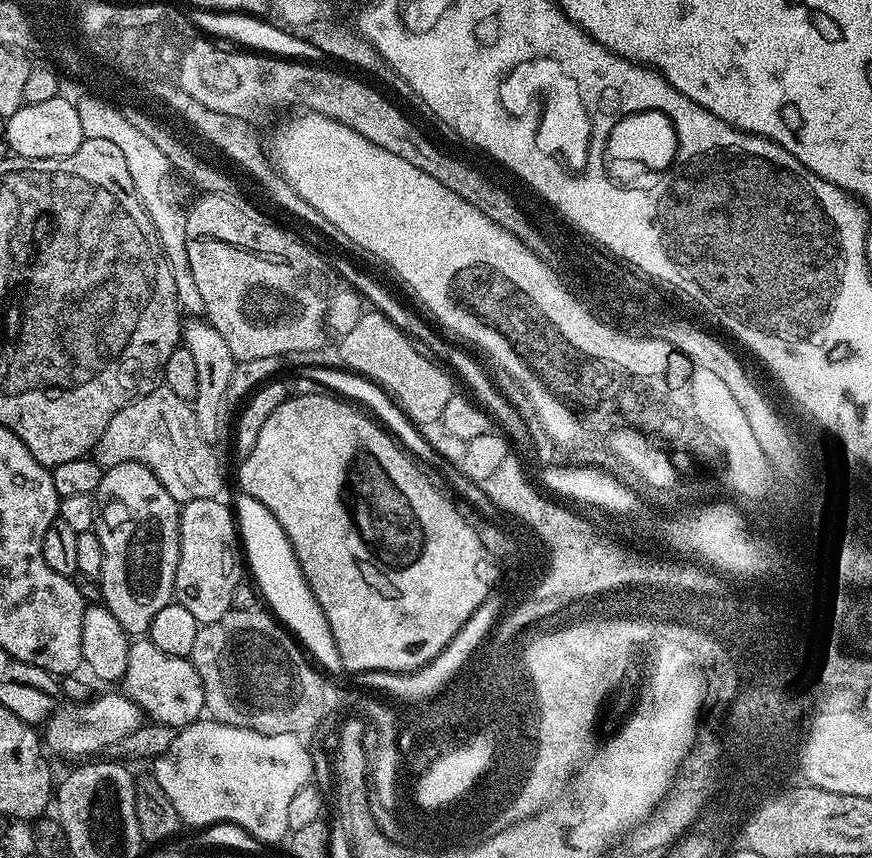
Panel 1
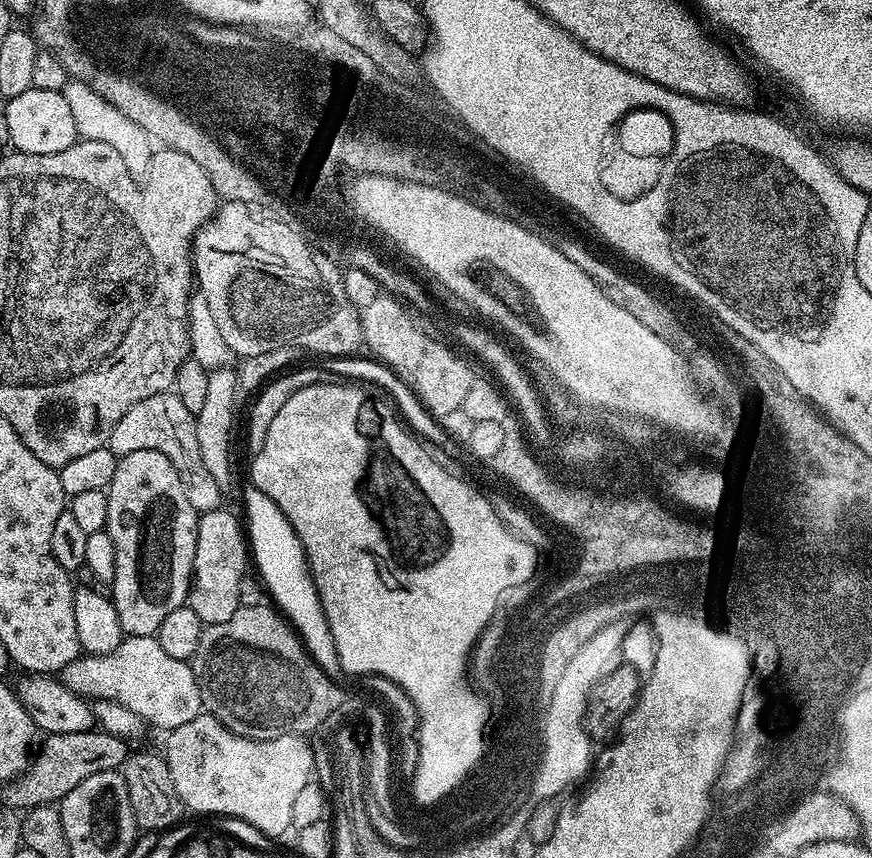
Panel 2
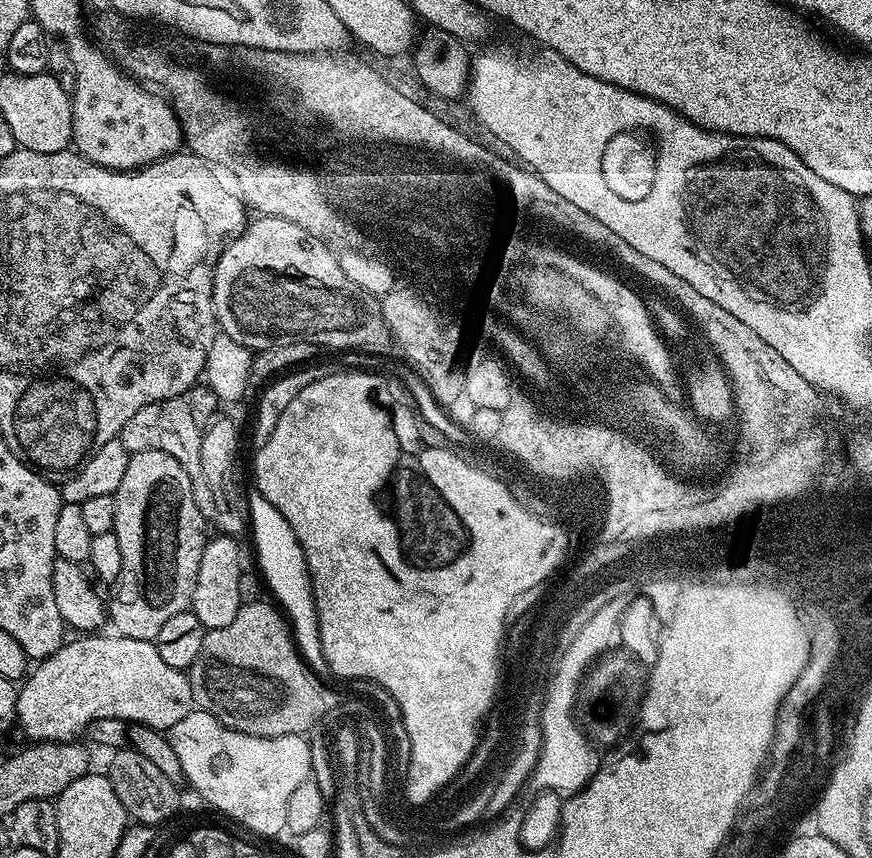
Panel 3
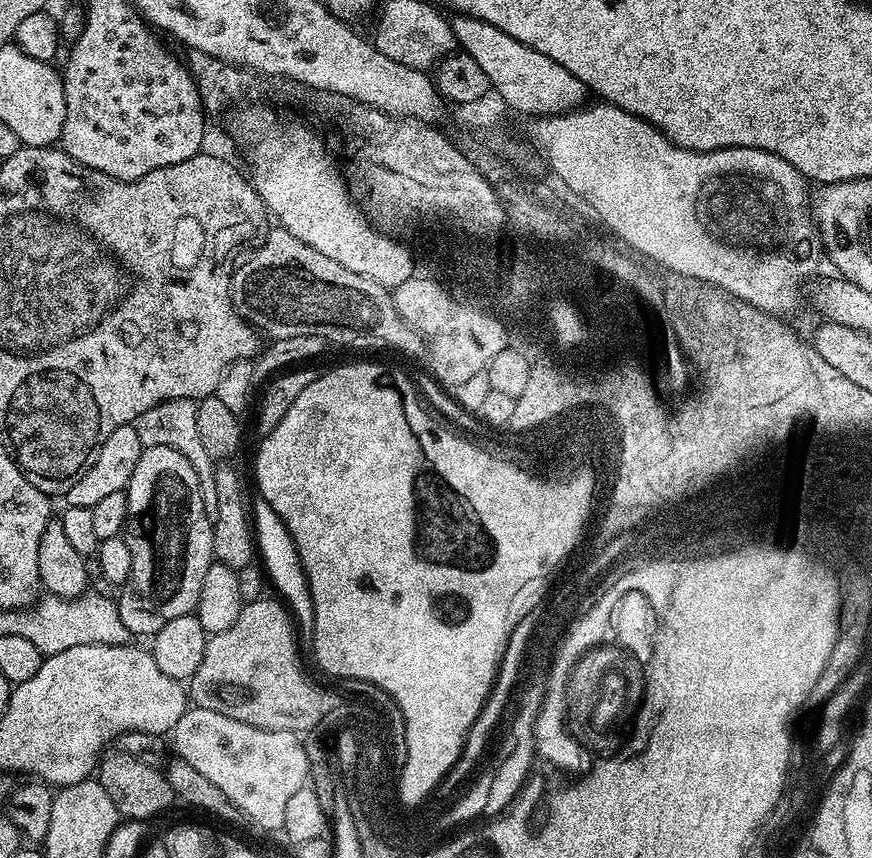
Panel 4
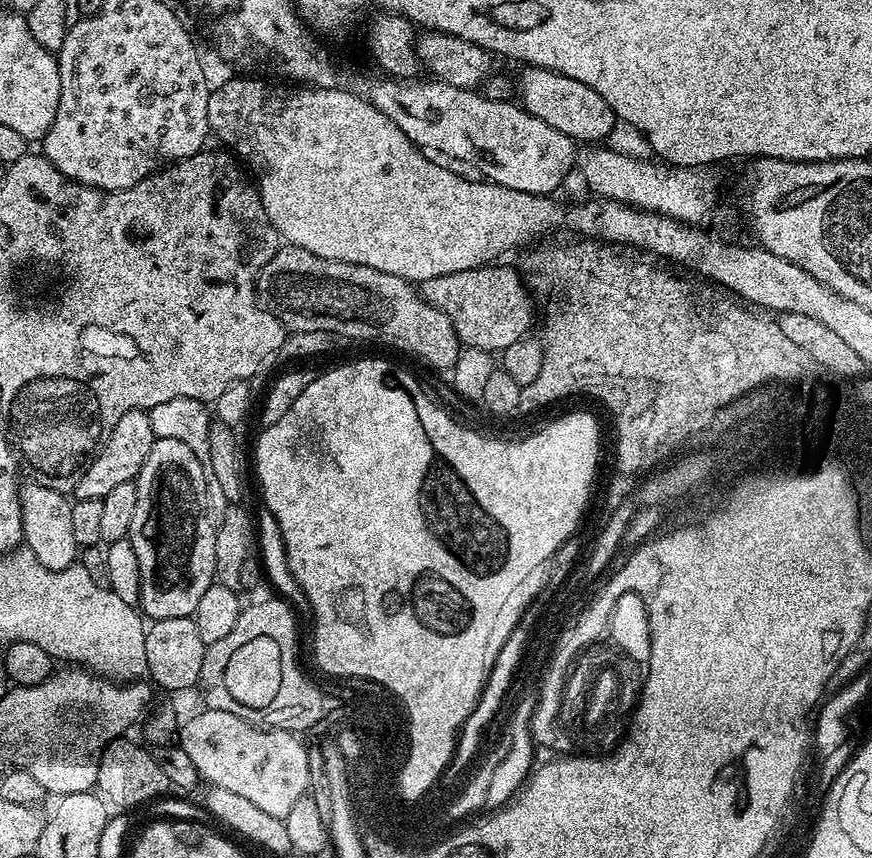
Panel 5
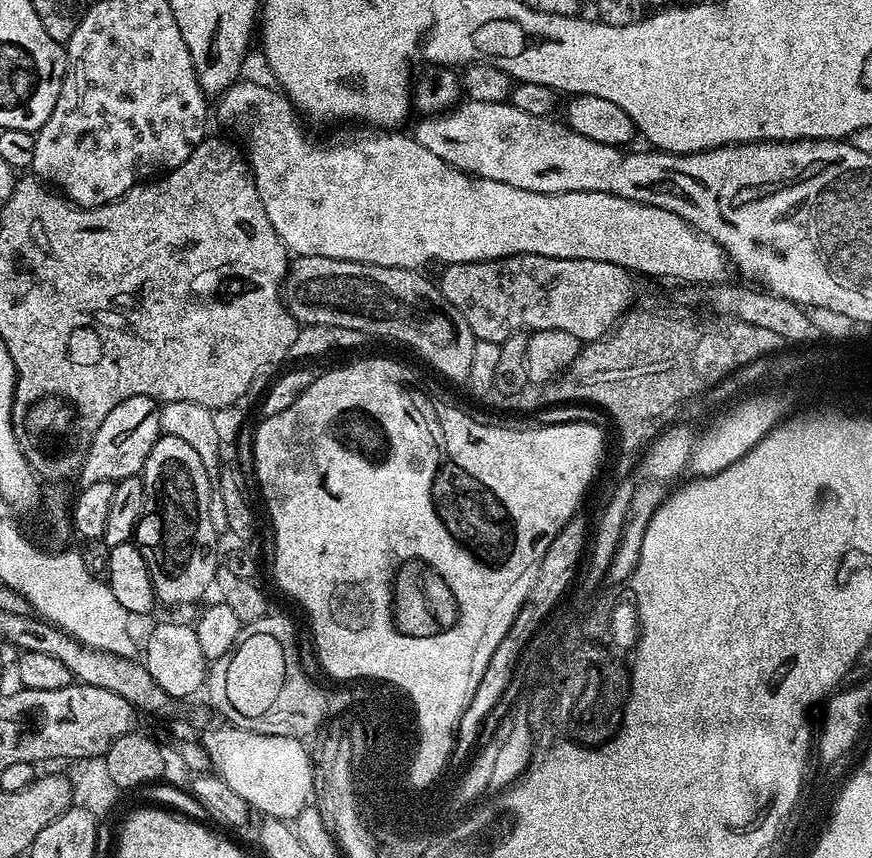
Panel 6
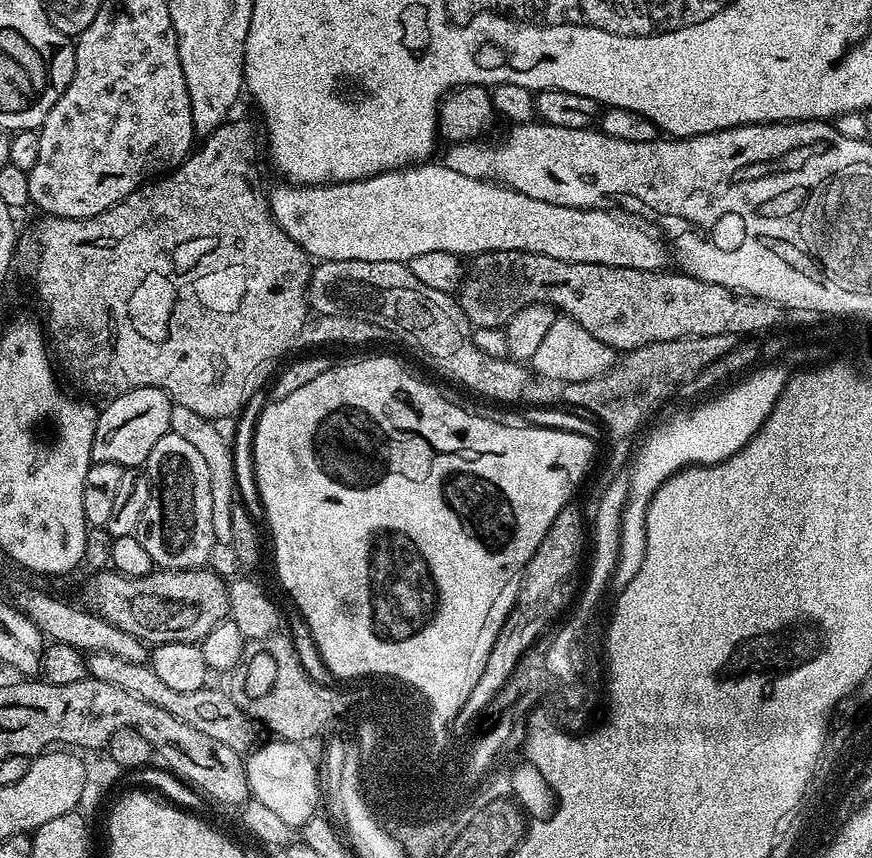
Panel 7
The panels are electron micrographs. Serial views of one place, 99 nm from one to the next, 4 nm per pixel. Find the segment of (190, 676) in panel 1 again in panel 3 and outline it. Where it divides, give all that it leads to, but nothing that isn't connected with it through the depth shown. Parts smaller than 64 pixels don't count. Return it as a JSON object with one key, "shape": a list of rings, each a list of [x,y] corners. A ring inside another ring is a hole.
{"shape":[[[80,634],[77,640],[69,639],[54,654],[50,654],[46,659],[39,661],[27,673],[26,679],[19,685],[16,693],[16,724],[29,737],[32,742],[72,742],[77,739],[76,736],[83,733],[98,718],[118,718],[131,724],[144,724],[146,727],[170,730],[178,722],[182,722],[182,718],[186,718],[186,714],[193,711],[192,691],[190,690],[190,682],[187,675],[181,669],[170,666],[166,661],[158,655],[155,643],[151,640],[139,640],[138,638],[126,638],[119,634],[111,634],[112,636],[102,636],[104,634]]]}

